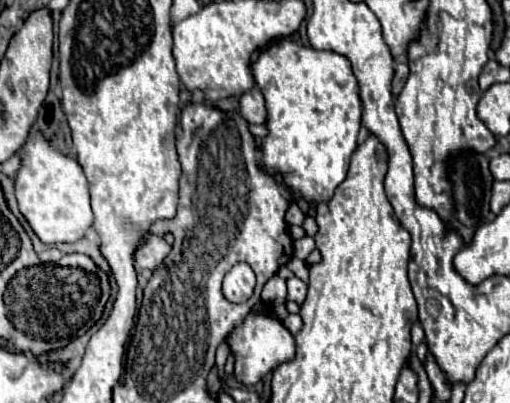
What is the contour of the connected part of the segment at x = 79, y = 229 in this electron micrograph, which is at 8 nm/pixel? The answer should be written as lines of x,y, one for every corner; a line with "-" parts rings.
36,130
22,148
24,168
16,174
16,198
20,212
30,222
32,230
44,244
76,242
92,226
92,210
88,196
88,182
80,164
56,152
48,140

